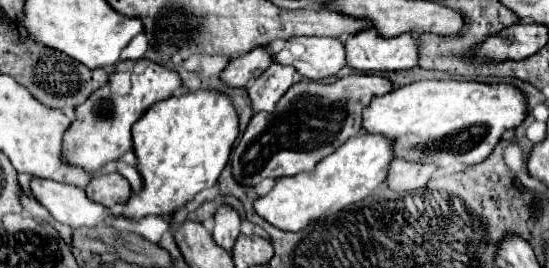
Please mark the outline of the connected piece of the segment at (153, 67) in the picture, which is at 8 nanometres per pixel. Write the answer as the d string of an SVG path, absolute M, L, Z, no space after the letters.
M141 58L141 60L125 60L115 66L115 72L129 72L131 76L131 90L129 94L117 94L113 90L113 84L107 84L99 90L95 90L81 106L75 108L77 120L69 126L65 132L65 160L69 164L81 166L89 172L97 172L105 162L121 158L125 152L133 148L133 136L131 126L135 120L141 118L141 114L155 102L169 98L175 90L181 88L181 78L175 70L169 70L153 60Z

